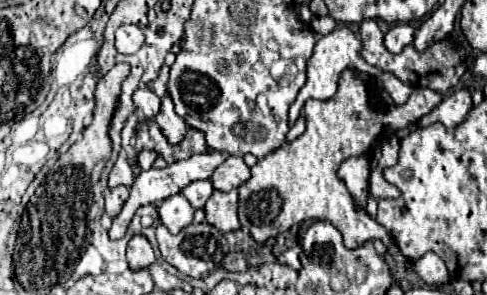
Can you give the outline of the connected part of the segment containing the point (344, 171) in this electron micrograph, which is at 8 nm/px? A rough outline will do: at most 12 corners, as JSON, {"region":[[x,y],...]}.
{"region":[[345,159],[339,177],[357,205],[365,207],[369,159]]}

